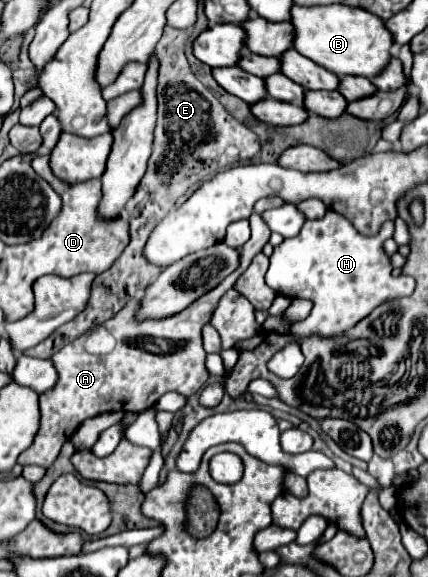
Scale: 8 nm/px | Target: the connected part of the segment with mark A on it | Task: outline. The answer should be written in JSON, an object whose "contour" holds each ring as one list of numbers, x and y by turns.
{"contour":[[257,213,249,217,249,223,251,223,251,239,239,249,239,267,235,269,235,273,223,279,215,289,199,297,195,305,189,305,183,313,177,313,175,317,167,317,163,321,135,323,133,315,139,301,131,301,131,305,123,307,123,311,119,311,113,319,103,323,103,329,107,329,115,339,115,347,109,353,105,355,89,353,85,349,85,341,89,335,83,335,73,343,65,345,61,351,57,351,51,357,57,367,59,381,55,389,39,395,41,429,33,445,19,455,17,463,21,465,37,463,47,469,53,465,61,447,67,443,67,439,71,439,71,435,85,419,111,411,141,413,151,409,159,401,159,397,169,391,177,391,189,397,207,385,209,369,205,367,207,353,203,349,203,335,201,335,203,325,211,321,213,311,219,299,223,297,223,293,229,291,235,285,235,281,245,273,253,257,261,253,263,245,269,241,271,235,271,231]]}

